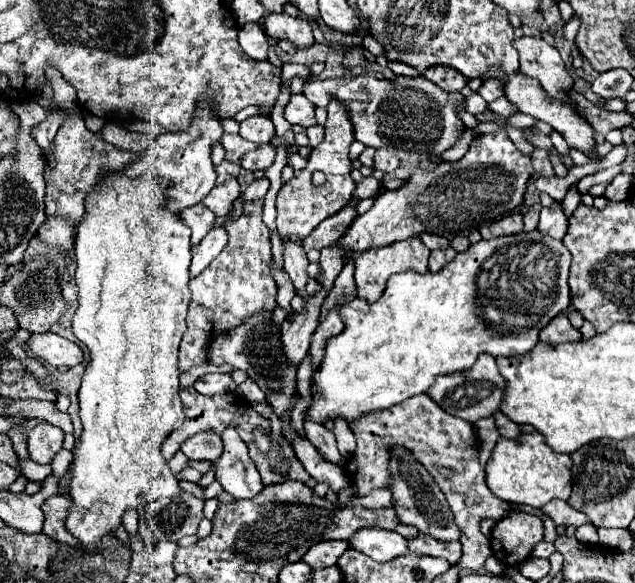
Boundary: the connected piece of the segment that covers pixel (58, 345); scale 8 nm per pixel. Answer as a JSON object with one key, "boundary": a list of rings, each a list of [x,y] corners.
{"boundary":[[[44,332],[44,334],[32,334],[28,340],[30,348],[36,352],[38,358],[42,358],[46,364],[58,368],[58,366],[76,366],[84,360],[84,352],[80,350],[78,344],[54,334],[54,332]]]}

